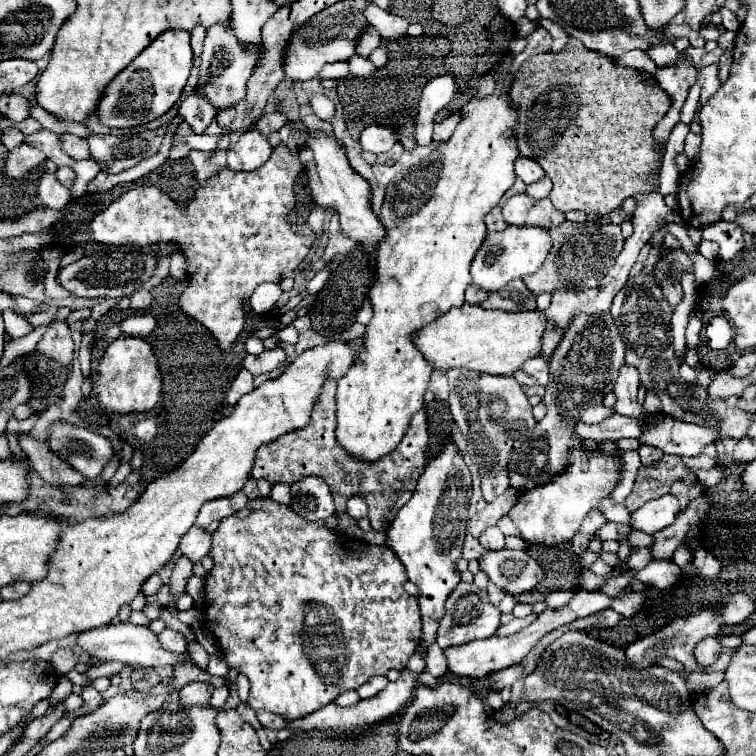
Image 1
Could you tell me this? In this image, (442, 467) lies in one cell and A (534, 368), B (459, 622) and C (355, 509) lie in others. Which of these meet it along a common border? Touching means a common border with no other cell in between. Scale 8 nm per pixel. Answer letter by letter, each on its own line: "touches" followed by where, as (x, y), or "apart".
A: apart
B: touches (444, 611)
C: apart

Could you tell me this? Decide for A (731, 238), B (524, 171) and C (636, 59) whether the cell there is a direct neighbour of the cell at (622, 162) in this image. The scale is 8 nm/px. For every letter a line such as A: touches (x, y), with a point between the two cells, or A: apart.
A: apart
B: touches (536, 161)
C: touches (633, 68)

